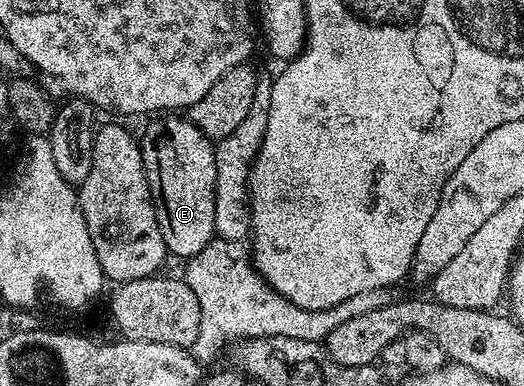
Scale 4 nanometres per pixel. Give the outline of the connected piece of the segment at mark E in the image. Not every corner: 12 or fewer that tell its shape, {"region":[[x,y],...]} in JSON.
{"region":[[170,113],[140,135],[156,221],[187,261],[216,238],[215,144]]}

